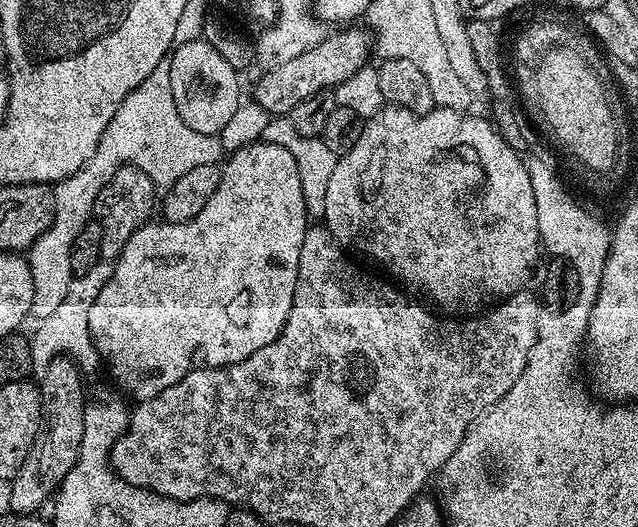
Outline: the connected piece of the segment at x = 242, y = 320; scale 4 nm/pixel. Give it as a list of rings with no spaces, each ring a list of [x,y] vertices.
[[[262,141],[249,142],[226,159],[217,189],[197,217],[184,223],[149,221],[129,237],[129,245],[114,260],[109,281],[89,309],[89,333],[102,366],[111,370],[116,385],[135,401],[152,399],[177,385],[193,369],[198,351],[208,367],[245,361],[245,357],[272,343],[289,317],[301,241],[305,241],[309,226],[297,161],[293,161],[289,149]]]

